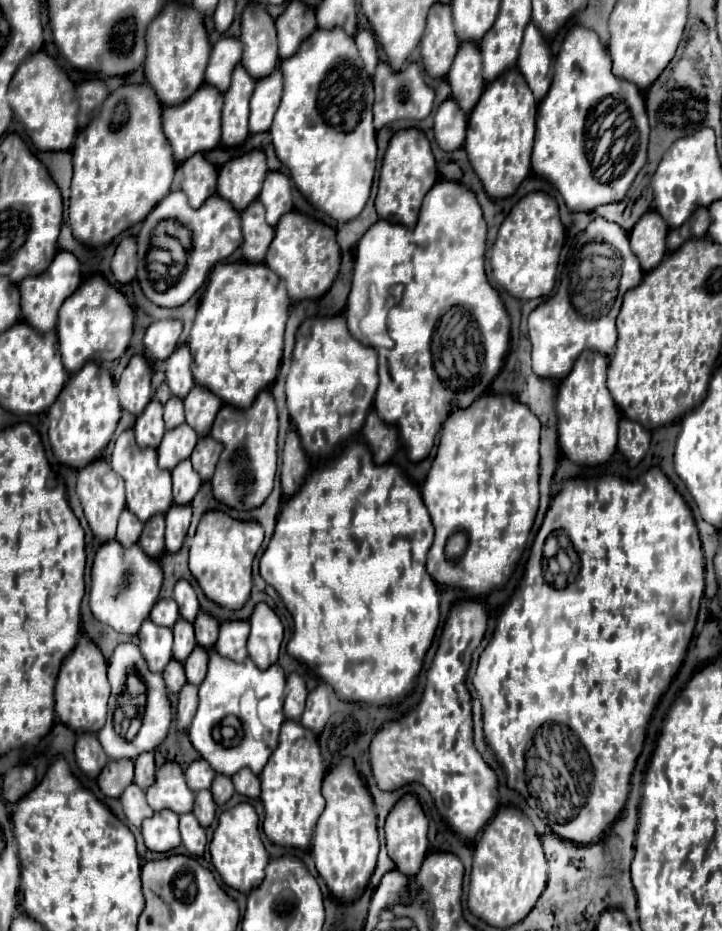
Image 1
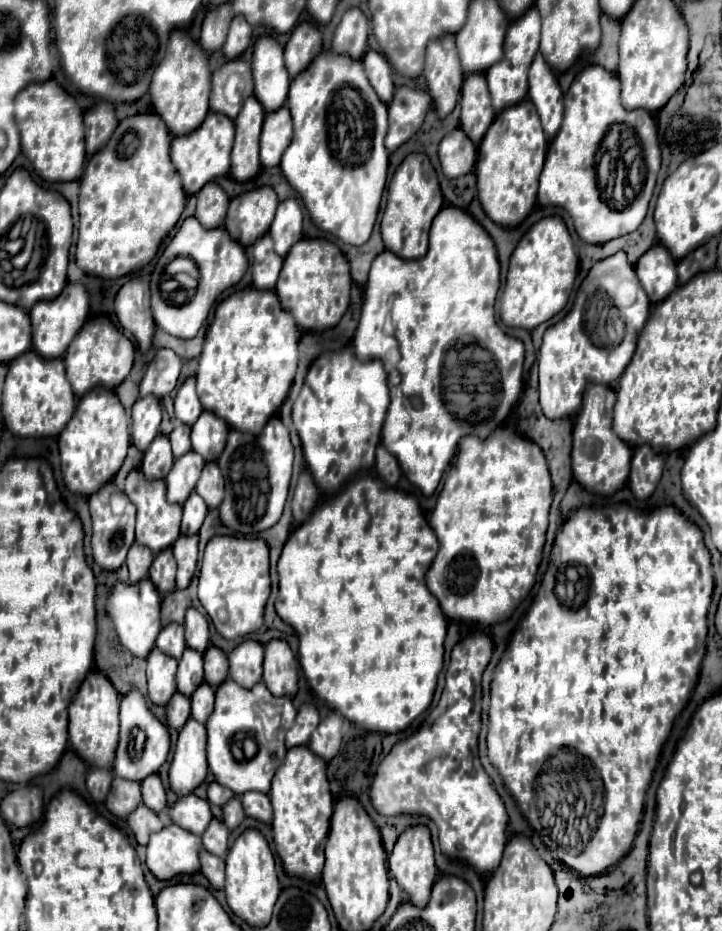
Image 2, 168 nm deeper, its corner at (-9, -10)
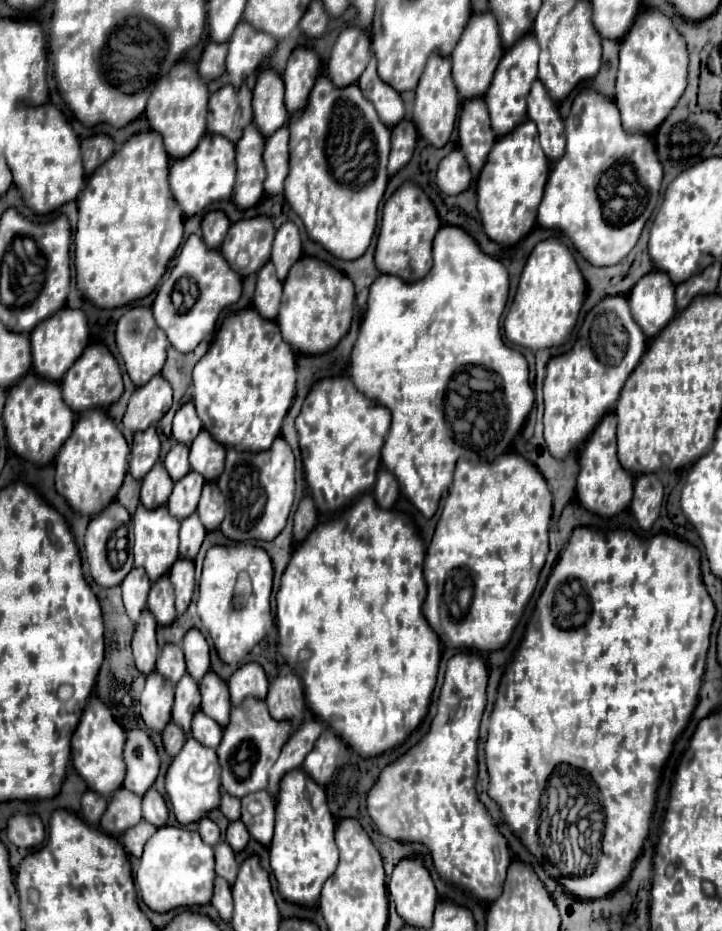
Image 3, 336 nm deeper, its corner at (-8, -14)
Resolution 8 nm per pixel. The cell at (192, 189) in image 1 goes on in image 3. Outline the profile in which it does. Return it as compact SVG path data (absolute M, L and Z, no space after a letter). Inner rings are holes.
M211 210L205 214L201 228L203 228L203 240L209 248L219 248L219 244L223 242L223 236L227 234L229 228L229 218L225 216L225 212L221 210Z

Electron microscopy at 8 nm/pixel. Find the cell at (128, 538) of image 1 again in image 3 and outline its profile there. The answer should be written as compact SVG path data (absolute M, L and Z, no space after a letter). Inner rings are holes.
M133 568L121 582L121 588L123 588L125 610L131 622L135 624L135 620L139 618L139 612L147 606L147 594L151 588L151 580L147 572L143 572L143 568Z

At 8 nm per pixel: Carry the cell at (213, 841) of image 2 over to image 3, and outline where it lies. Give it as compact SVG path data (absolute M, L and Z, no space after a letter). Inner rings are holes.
M219 842L213 848L215 852L215 872L219 876L223 876L229 884L235 882L235 872L237 872L237 862L235 862L235 854L231 850L231 846L227 842Z

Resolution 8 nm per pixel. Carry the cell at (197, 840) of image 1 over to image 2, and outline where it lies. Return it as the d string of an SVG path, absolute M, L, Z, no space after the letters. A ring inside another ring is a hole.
M206 850L200 854L200 860L202 860L202 874L208 878L210 886L214 890L222 890L224 888L224 860Z

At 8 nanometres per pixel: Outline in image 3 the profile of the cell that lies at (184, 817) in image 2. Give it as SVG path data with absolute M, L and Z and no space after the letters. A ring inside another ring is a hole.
M201 818L201 820L197 822L197 826L199 826L201 840L203 840L205 844L215 846L215 844L219 842L219 828L217 828L217 824L215 824L213 820L209 820L209 818Z

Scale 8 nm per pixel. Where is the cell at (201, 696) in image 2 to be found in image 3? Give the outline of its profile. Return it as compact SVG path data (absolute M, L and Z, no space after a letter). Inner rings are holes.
M197 710L191 720L191 736L195 736L195 740L199 740L201 744L207 744L209 748L217 748L223 736L223 728L203 710Z

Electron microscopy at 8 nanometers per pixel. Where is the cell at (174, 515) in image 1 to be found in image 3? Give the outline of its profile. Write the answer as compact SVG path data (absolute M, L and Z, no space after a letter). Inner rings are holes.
M179 558L173 566L171 566L171 582L175 586L175 606L177 606L177 614L183 614L193 598L193 590L195 590L195 564L193 560L187 558Z

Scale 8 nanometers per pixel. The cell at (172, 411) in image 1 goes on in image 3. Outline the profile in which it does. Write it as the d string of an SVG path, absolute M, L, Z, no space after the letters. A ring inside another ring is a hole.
M177 442L177 444L169 450L169 454L165 456L163 464L165 464L165 468L167 468L167 472L169 472L169 476L171 476L173 480L183 478L183 476L191 470L191 466L189 466L189 446Z

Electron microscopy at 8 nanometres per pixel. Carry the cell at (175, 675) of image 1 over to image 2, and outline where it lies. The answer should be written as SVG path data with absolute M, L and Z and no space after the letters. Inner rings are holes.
M176 692L166 706L166 718L168 718L168 726L180 730L190 718L190 698Z

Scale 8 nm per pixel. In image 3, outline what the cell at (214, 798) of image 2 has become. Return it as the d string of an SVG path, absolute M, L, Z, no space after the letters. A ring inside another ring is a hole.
M223 790L223 792L221 792L219 810L221 810L229 820L237 820L237 818L239 818L239 808L241 808L239 798L235 798L235 796L231 796L231 794L227 794L227 792Z

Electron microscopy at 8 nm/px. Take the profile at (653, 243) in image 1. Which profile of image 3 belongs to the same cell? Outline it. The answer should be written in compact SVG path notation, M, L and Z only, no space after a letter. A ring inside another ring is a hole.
M651 270L629 292L631 312L643 332L651 338L671 316L675 316L675 284L661 270Z

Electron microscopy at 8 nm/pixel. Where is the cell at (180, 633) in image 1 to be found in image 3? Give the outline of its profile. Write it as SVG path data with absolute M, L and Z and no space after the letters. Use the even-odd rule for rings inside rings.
M183 674L183 678L175 684L175 704L173 704L173 720L189 734L191 716L199 710L201 694L199 684L191 678L191 674Z

